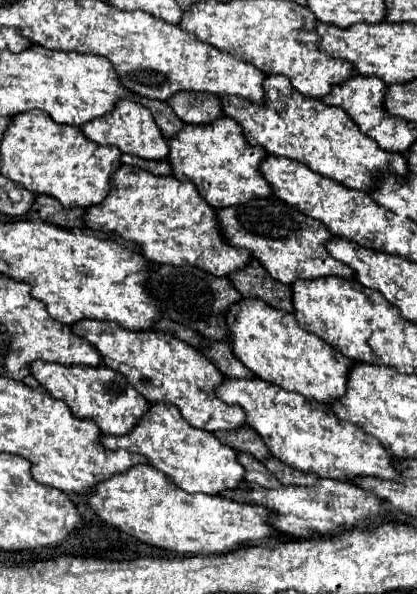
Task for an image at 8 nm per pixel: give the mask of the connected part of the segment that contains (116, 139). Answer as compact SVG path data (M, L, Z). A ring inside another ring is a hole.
M122 100L116 104L116 108L106 114L106 118L96 118L92 122L86 124L84 130L86 138L94 140L96 144L104 144L104 146L116 146L120 148L124 154L134 154L140 158L148 158L148 160L164 160L168 158L168 140L162 136L160 128L156 126L152 114L148 108L144 108L138 102L130 102L130 100Z

